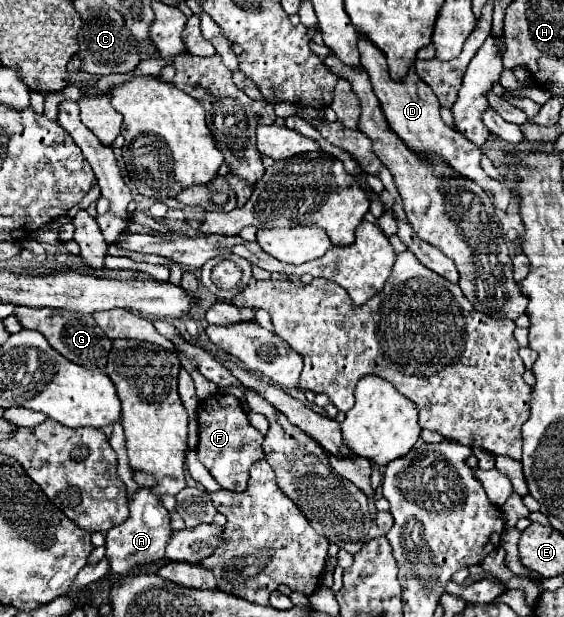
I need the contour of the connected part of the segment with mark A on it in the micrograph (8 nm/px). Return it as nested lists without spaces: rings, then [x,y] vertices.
[[[139,487],[129,503],[129,517],[123,525],[111,527],[105,533],[105,559],[109,563],[109,571],[123,575],[133,567],[143,567],[149,571],[157,571],[161,563],[165,563],[165,547],[171,535],[169,513],[161,505],[161,499],[153,495],[151,487]]]

